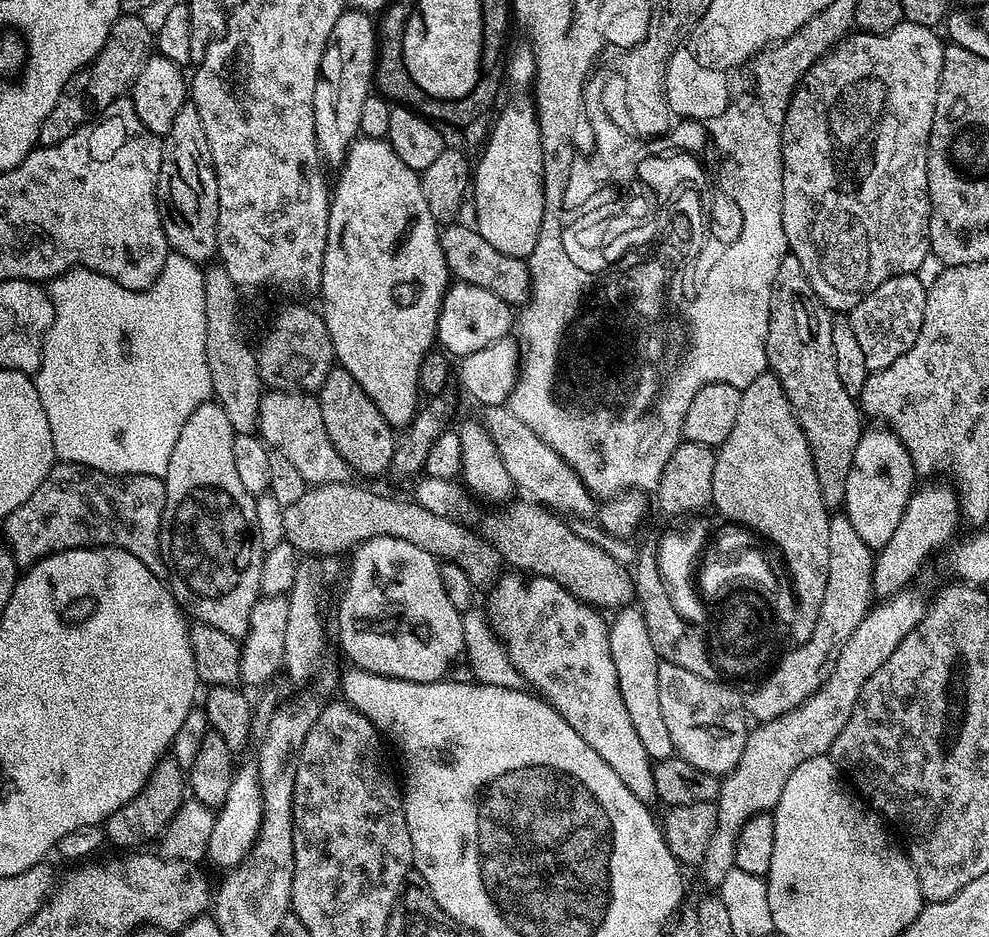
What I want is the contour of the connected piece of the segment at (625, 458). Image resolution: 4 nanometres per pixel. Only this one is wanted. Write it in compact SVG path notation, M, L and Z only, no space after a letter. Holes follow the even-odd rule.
M555 355L550 357L550 366L546 370L520 372L519 381L509 394L506 407L522 422L526 422L534 434L542 438L542 442L550 445L580 475L580 481L588 487L593 497L611 498L629 490L655 489L670 454L681 443L686 405L676 404L676 400L666 394L662 408L650 416L624 416L622 420L610 414L582 416L574 410L558 410L550 396L554 358ZM672 412L680 412L683 416L668 420ZM611 452L616 452L616 456L600 464L600 456L608 456Z

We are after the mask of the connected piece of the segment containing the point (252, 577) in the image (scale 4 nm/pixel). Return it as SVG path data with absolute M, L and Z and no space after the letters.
M215 402L199 404L186 418L170 466L162 477L166 490L166 506L160 527L160 553L168 571L166 583L176 598L176 603L193 621L208 626L218 626L225 634L242 638L250 626L250 610L254 610L262 593L260 571L264 565L265 549L260 547L256 532L256 502L253 493L242 486L238 469L234 467L234 438L226 410Z

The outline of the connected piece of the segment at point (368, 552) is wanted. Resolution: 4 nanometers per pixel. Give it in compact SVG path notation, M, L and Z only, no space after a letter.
M380 536L360 544L355 549L356 557L352 560L352 573L348 576L348 585L344 588L344 597L340 600L340 609L336 612L336 632L340 635L340 648L352 659L351 663L364 672L373 672L379 676L389 676L395 680L409 680L419 684L435 684L443 681L447 677L448 669L457 663L456 659L461 659L464 651L464 638L462 634L462 614L446 598L446 590L442 586L440 577L440 564L438 560L428 554L426 550L419 549L418 546L411 545L410 542L399 540L398 538Z

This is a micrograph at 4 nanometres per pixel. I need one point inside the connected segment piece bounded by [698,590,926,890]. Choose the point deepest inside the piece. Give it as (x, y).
(775, 748)

